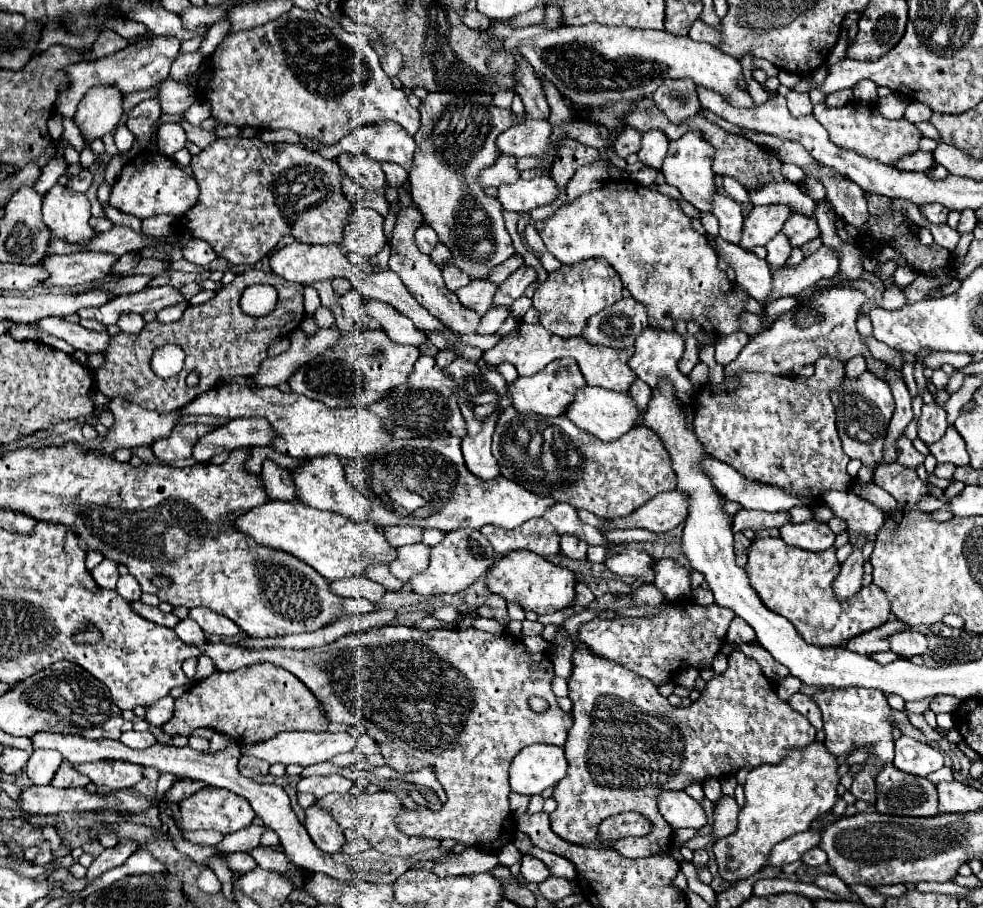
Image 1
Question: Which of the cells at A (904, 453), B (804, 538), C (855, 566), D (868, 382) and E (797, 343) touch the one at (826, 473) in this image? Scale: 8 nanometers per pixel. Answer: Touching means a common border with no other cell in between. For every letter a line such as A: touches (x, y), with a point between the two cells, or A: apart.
A: apart
B: apart
C: apart
D: touches (835, 419)
E: touches (750, 371)

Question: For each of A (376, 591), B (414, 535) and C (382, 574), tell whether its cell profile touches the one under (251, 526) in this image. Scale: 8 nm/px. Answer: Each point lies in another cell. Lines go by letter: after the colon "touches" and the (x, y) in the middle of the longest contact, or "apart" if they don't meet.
A: touches (346, 577)
B: touches (388, 540)
C: touches (372, 564)

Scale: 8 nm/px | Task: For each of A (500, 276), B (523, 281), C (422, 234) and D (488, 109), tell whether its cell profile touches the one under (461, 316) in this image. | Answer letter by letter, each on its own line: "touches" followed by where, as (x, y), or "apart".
A: apart
B: apart
C: touches (415, 243)
D: touches (421, 214)

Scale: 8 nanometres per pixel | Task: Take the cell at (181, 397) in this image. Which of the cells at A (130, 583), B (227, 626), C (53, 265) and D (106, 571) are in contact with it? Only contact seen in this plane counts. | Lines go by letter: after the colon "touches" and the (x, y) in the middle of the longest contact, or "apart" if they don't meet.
A: apart
B: apart
C: apart
D: apart

